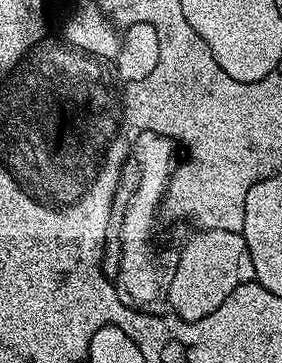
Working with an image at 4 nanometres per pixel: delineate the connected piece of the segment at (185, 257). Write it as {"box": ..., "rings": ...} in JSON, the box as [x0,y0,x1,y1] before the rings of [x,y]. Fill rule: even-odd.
{"box":[172,231,252,319],"rings":[[[222,231],[214,234],[216,245],[209,249],[186,249],[176,247],[176,275],[172,283],[172,301],[178,311],[190,319],[202,317],[218,305],[226,293],[240,281],[246,281],[252,275],[252,253],[242,239]]]}

